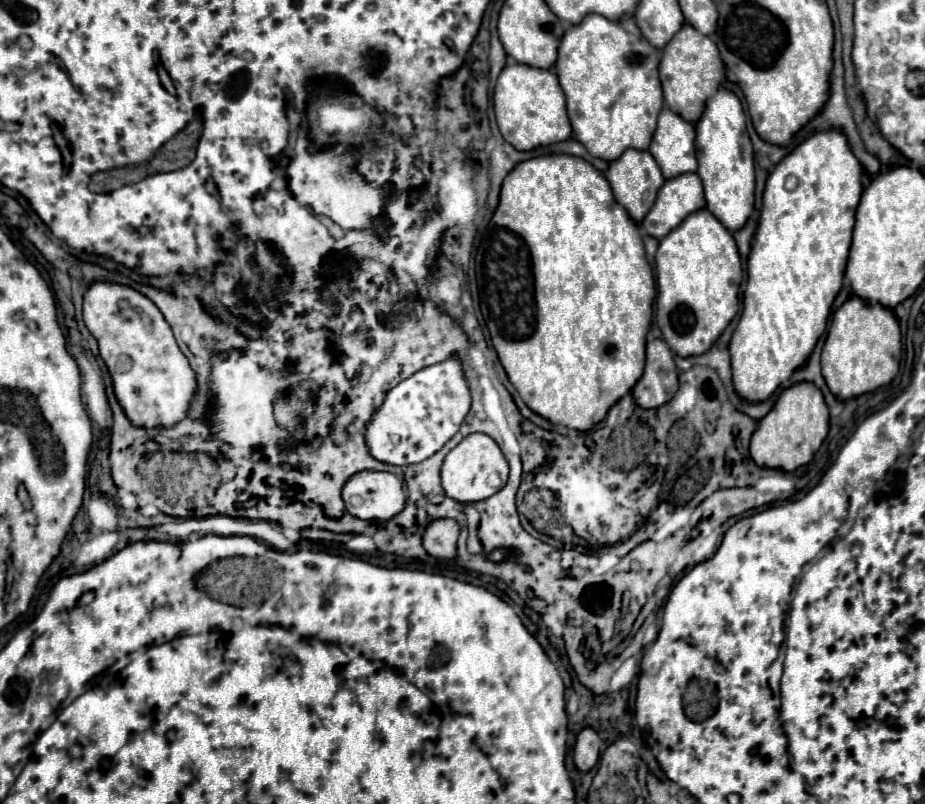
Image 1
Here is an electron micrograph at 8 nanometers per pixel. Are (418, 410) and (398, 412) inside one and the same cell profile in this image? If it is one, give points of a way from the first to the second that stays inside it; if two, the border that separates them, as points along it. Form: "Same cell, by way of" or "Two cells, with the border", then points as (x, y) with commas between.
Same cell, by way of (408, 413)

